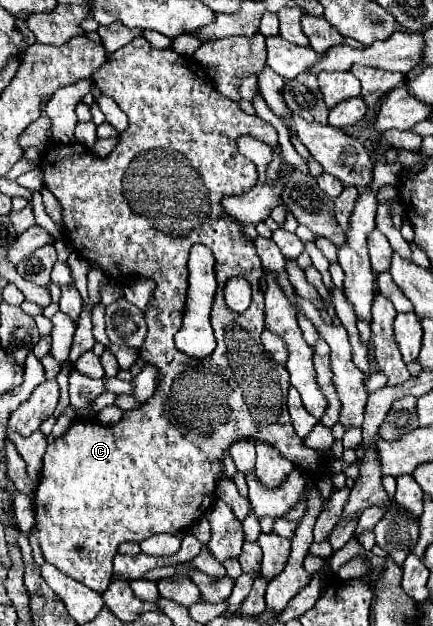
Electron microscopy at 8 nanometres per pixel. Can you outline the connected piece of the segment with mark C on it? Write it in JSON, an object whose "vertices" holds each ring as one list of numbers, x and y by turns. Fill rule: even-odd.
{"vertices":[[136,37,116,53,110,53,106,65,92,73,92,81,128,115,130,125,120,135,120,143,104,159,96,157,80,143,52,145,46,149,40,163,44,185,64,207,64,229,70,245,88,261,96,261,110,275,140,275,156,281,152,301,146,309,148,335,140,349,142,359,160,371,156,393,140,409,126,411,114,425,74,421,62,437,52,439,44,455,42,479,34,497,36,527,40,529,44,559,98,593,110,585,112,557,120,543,140,543,156,533,176,535,210,511,216,499,216,481,222,471,222,451,238,437,274,445,288,461,310,475,320,475,324,469,322,455,306,449,292,427,286,405,290,387,288,371,270,357,260,341,266,329,260,257,252,241,244,239,242,227,226,217,220,205,224,195,242,195,258,181,256,165,240,153,236,139,252,135,268,145,278,145,278,133,270,123,246,115,236,101,220,95,198,61,192,57,172,57,172,53,172,49,152,49,144,37],[196,243,204,243,212,249,218,281,210,313,218,345,214,353,204,359,192,359,174,345,174,333,182,325,188,289,188,253],[234,275,244,275,252,285,252,303,242,313,234,313,224,303,224,285]]}

